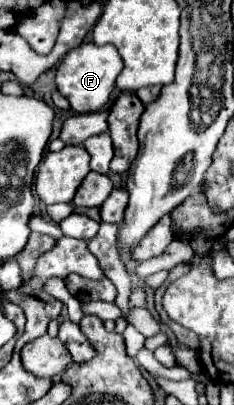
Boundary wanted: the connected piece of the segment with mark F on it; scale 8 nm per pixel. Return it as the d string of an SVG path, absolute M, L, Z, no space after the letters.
M83 42L81 46L73 48L73 52L67 52L67 56L61 60L61 64L57 66L57 90L69 100L71 108L79 114L87 114L87 112L97 112L101 110L113 92L113 80L117 76L113 76L115 72L119 74L123 68L123 60L117 52L117 48L113 48L111 44L105 46L97 46L93 42Z

